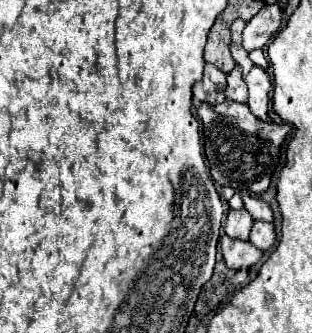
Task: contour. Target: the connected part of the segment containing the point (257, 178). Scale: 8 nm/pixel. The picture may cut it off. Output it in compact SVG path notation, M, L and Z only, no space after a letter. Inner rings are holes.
M229 100L217 106L201 104L197 114L203 120L203 152L209 162L211 178L221 186L231 186L233 190L251 190L253 194L265 192L279 166L281 144L291 128L287 124L263 122L249 114L245 104Z

